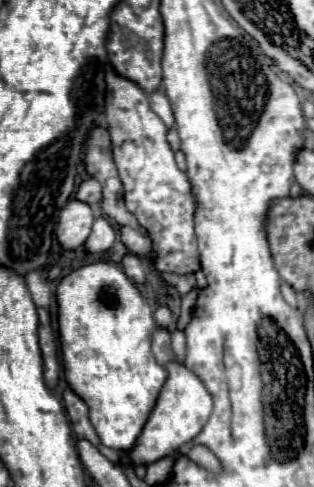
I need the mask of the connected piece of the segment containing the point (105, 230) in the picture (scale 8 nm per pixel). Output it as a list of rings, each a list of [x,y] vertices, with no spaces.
[[[98,217],[98,219],[94,221],[92,233],[90,233],[90,237],[86,239],[84,247],[86,247],[88,251],[92,251],[92,253],[100,253],[100,251],[108,251],[114,241],[116,241],[116,231],[114,231],[112,225],[108,223],[108,219]]]

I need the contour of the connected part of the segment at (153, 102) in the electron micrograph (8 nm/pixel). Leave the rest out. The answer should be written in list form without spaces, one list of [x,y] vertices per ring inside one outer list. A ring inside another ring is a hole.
[[[156,91],[156,93],[152,93],[148,99],[150,99],[150,109],[166,123],[166,127],[172,127],[172,125],[174,125],[174,115],[172,115],[168,97],[166,97],[162,91]]]

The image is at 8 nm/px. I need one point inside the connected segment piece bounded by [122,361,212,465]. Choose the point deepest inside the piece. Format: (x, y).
(183, 408)

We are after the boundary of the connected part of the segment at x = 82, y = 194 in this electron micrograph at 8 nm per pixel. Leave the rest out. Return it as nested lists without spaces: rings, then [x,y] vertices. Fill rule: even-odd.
[[[90,177],[90,179],[82,181],[82,185],[78,187],[76,197],[78,197],[80,201],[86,201],[88,205],[98,203],[98,201],[102,201],[102,185],[100,185],[96,179]]]

